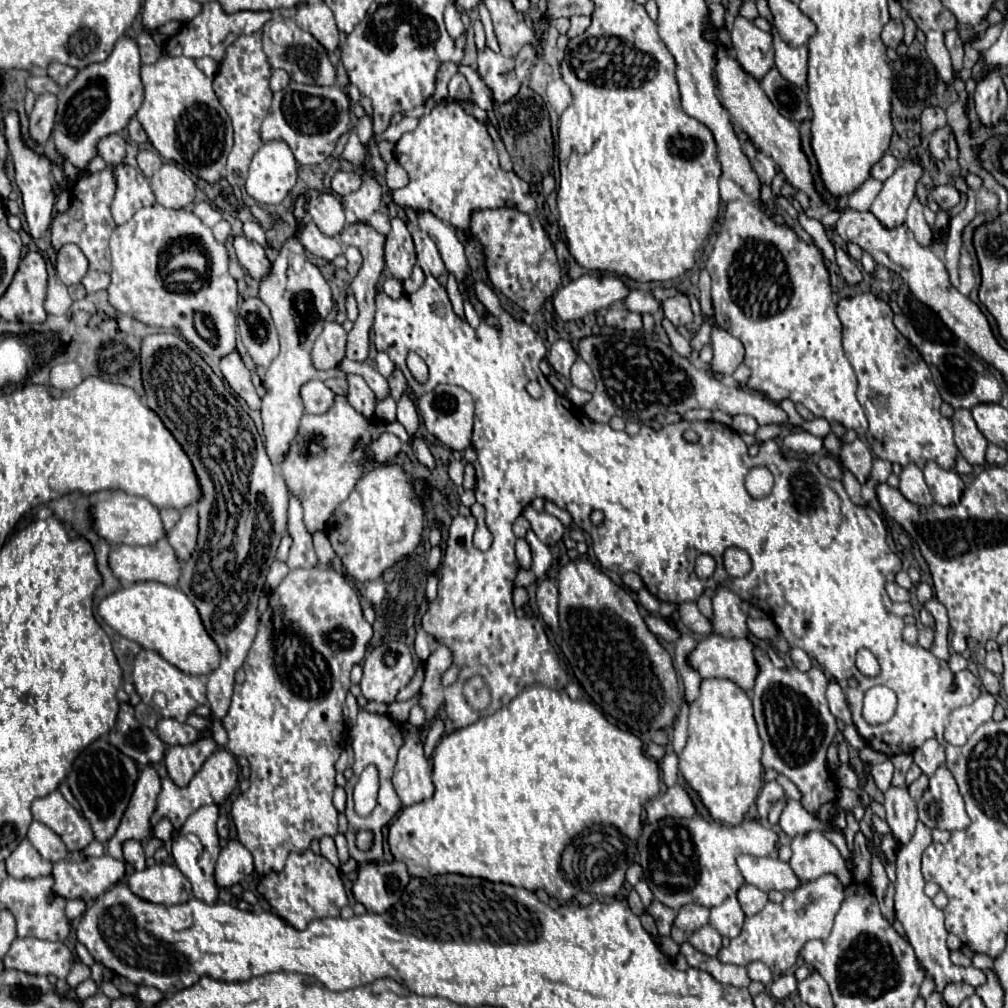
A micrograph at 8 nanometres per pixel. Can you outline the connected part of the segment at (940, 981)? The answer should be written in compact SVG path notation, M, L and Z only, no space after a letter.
M917 822L917 830L915 830L913 838L897 850L897 880L893 882L895 884L895 914L897 914L897 920L903 924L905 932L909 936L909 942L915 950L917 960L927 970L927 976L931 976L935 980L939 992L949 982L985 984L985 974L981 970L961 968L961 966L955 966L949 960L949 950L945 946L947 930L943 926L943 912L923 892L925 880L923 880L923 874L921 874L921 854L929 844L931 844L931 830L923 822Z

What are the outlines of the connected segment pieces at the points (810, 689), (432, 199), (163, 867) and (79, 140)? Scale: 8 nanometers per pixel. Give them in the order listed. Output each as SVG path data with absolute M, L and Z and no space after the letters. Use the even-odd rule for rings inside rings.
M755 644L753 648L759 674L753 688L753 710L759 736L763 740L761 764L785 774L801 792L801 806L817 816L821 806L837 800L837 780L827 766L827 748L837 734L837 720L829 712L825 688L827 678L823 670L813 668L799 672L795 668L779 670L771 664L767 652Z
M459 102L437 104L427 116L421 116L419 126L403 134L395 144L395 160L411 178L405 188L393 192L395 204L429 210L465 234L469 234L469 220L475 210L501 206L509 206L525 214L535 210L529 184L515 172L499 168L497 150L487 126L467 114Z
M155 864L129 876L129 888L153 904L181 904L191 896L191 882L175 864Z
M123 36L117 40L107 60L91 64L57 94L57 118L53 128L55 150L63 160L71 160L75 168L87 168L87 160L97 156L97 144L103 136L121 132L135 116L143 102L143 84L139 76L141 60L135 40Z

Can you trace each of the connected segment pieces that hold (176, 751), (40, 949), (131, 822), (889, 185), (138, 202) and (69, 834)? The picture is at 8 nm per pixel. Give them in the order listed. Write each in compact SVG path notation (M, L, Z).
M209 730L201 732L201 738L195 744L189 746L171 746L165 754L165 766L169 772L169 778L175 780L175 784L183 786L191 782L191 776L203 766L203 760L211 756L211 752L217 748L215 740L211 738Z
M17 938L7 956L3 958L5 968L23 970L29 974L67 978L75 964L73 952L63 942L49 942L39 938Z
M147 766L141 770L139 780L135 784L135 792L131 796L131 802L123 814L123 820L115 832L115 836L107 842L107 854L121 860L123 852L121 846L125 840L139 840L151 836L151 814L155 810L157 794L161 792L161 780L153 766Z
M911 160L907 166L899 166L893 176L889 176L883 184L883 190L871 204L869 212L885 226L897 228L905 222L905 214L909 202L915 196L915 184L921 178L923 168L919 162Z
M119 164L115 166L115 178L117 178L117 194L113 200L111 214L117 224L125 224L139 208L153 206L155 194L151 190L149 180L139 170Z
M59 790L45 798L33 800L31 812L37 822L43 822L55 834L59 834L71 852L83 850L93 840L89 822L63 798Z

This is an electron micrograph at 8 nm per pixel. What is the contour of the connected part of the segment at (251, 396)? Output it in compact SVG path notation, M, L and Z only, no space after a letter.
M233 352L233 354L225 356L219 366L221 366L221 374L227 380L227 384L231 386L231 390L239 398L243 398L251 410L259 410L261 408L261 398L257 396L257 392L251 384L251 370L243 364L239 352Z

